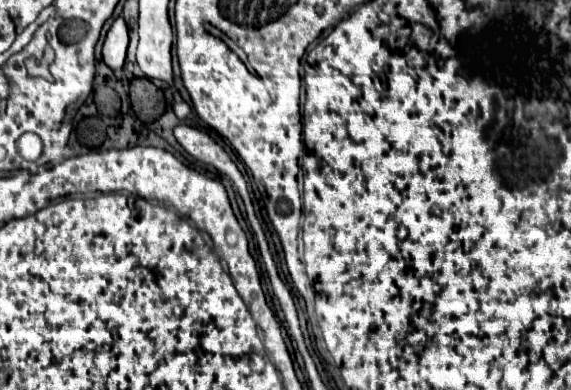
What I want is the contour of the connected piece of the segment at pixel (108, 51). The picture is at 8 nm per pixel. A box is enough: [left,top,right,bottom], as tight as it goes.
[102,18,128,70]

